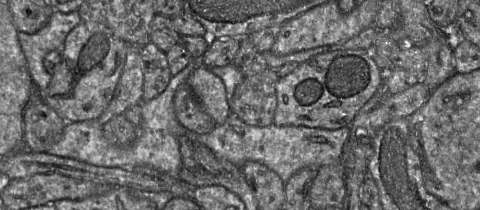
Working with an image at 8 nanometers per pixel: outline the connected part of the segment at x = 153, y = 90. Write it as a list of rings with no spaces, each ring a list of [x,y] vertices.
[[[148,41],[139,49],[144,74],[142,101],[150,101],[166,89],[172,75],[166,54],[155,44]]]

